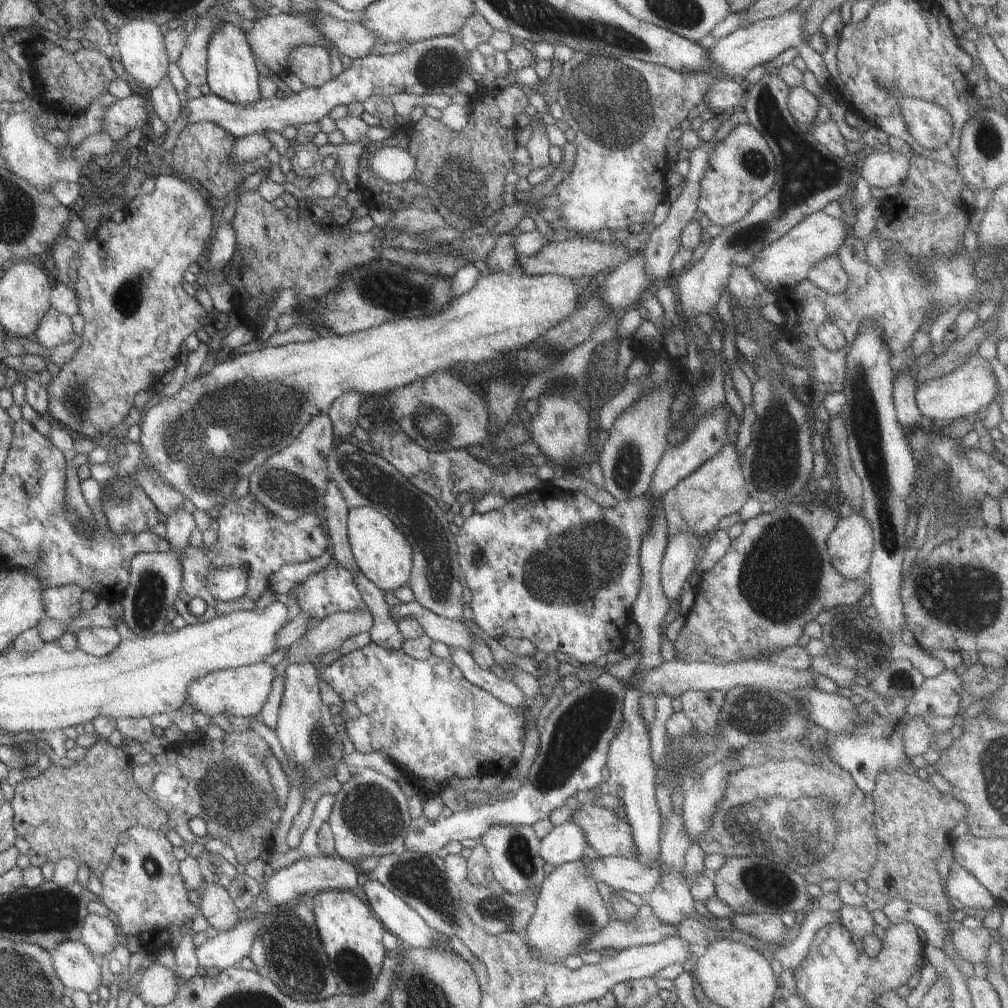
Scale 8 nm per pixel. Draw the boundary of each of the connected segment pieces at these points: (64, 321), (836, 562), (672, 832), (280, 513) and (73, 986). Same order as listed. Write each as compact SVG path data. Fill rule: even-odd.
M51 307L34 332L36 343L47 349L72 342L74 337L71 318L58 314Z
M862 514L841 518L827 539L832 567L842 577L865 579L874 549L873 531Z
M672 807L666 825L661 829L659 836L659 860L663 863L663 874L660 883L657 883L657 886L649 894L642 896L644 903L651 909L653 916L664 925L676 925L685 917L691 917L698 921L703 920L703 917L695 910L691 888L685 882L683 859L692 843L690 843L689 835L682 831L682 815L682 812L676 814Z
M328 412L319 413L311 419L298 437L281 452L270 456L247 477L250 493L271 514L283 522L291 522L304 515L304 511L316 514L317 505L323 504L327 494L328 480L325 472L327 455L334 447L334 432Z
M76 940L63 941L52 952L52 965L54 973L63 986L73 991L84 991L90 995L103 985L101 964L98 956L94 955L82 942Z

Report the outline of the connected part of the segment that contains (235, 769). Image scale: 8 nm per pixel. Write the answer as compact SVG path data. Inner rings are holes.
M251 729L226 733L222 740L209 740L203 734L195 736L195 739L199 741L192 742L187 739L186 742L170 744L165 754L154 757L151 762L146 762L146 765L134 767L132 778L140 790L168 812L169 830L174 830L182 840L200 842L203 846L210 839L220 838L223 844L235 851L238 863L246 866L259 857L262 849L272 849L268 832L273 833L284 808L278 807L275 800L273 801L269 771L261 764L265 755L272 753L271 749L264 739ZM196 816L208 825L204 838L195 836L189 828L191 818Z

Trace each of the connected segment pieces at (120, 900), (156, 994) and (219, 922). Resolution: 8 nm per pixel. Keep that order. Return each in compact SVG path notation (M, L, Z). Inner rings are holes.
M137 825L127 829L117 839L107 870L99 878L102 892L100 896L94 898L96 902L108 908L117 923L117 928L120 928L125 936L134 936L144 950L152 953L171 947L172 939L178 935L186 921L195 919L198 914L197 904L192 904L188 897L189 891L184 885L179 861L173 856L172 848L173 845L167 840L166 835L160 831L152 831Z
M154 962L150 967L139 971L135 992L146 1005L158 1007L172 1002L178 988L175 973L170 968Z
M204 880L198 889L204 890L199 898L200 912L218 932L230 931L238 924L239 910L230 897L229 890L220 884Z

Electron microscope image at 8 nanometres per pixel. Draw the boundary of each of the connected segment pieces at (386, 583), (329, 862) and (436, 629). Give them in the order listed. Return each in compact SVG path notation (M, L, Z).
M367 507L352 508L347 513L347 540L358 571L380 591L394 591L411 576L414 552L405 535L382 514Z
M321 853L300 858L291 866L275 872L274 876L265 880L265 894L268 896L272 908L282 908L292 903L296 898L304 894L313 895L316 892L327 889L338 891L352 891L358 884L360 873L366 874L377 863L380 857L371 857L360 863L350 863L336 855L322 855Z
M416 600L389 608L389 616L396 623L400 623L404 618L415 619L425 635L432 641L444 643L451 649L463 647L471 652L471 644L475 634L470 625L466 627L459 620L440 617L418 605Z

